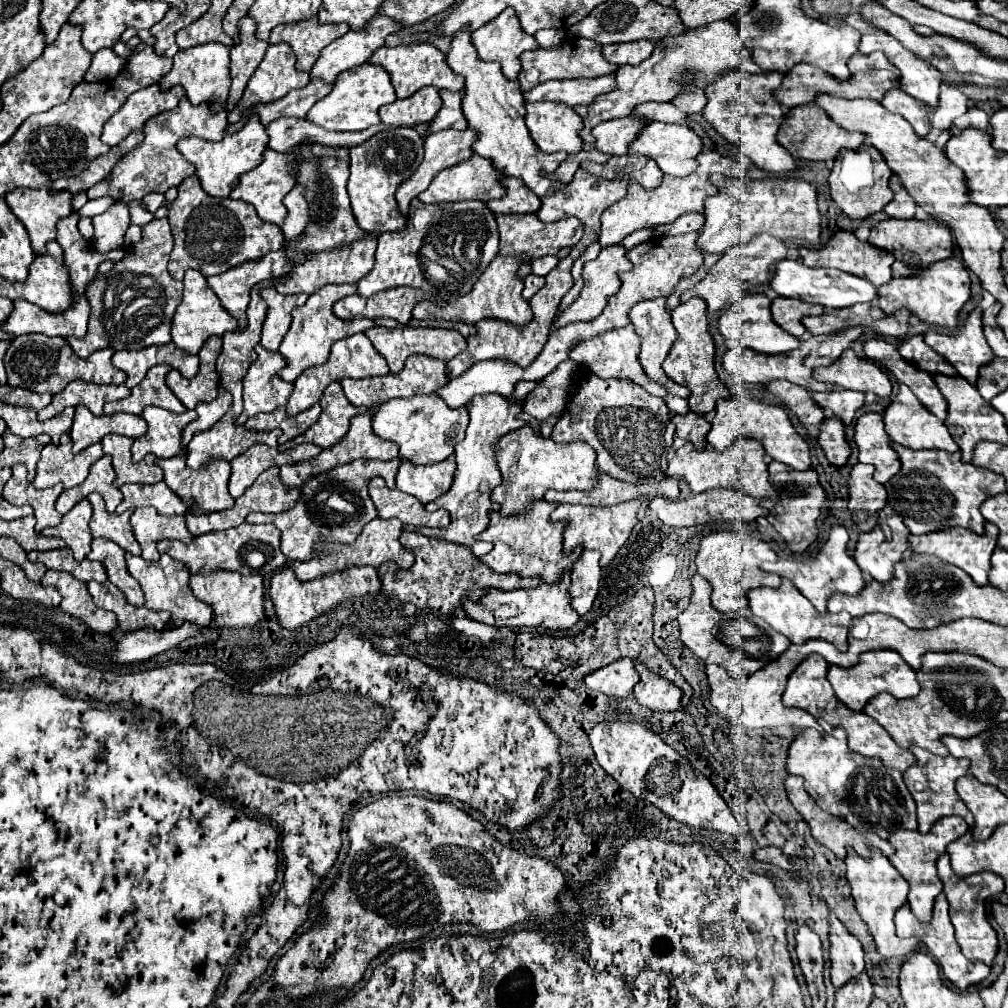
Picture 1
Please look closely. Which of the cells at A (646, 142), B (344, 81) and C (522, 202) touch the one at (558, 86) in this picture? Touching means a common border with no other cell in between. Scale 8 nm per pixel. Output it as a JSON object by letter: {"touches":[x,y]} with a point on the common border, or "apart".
{"A":"apart","B":"apart","C":"apart"}

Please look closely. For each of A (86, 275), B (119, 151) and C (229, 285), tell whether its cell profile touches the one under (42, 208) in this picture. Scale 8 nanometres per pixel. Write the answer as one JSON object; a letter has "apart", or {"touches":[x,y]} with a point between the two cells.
{"A":{"touches":[58,220]},"B":{"touches":[67,190]},"C":"apart"}

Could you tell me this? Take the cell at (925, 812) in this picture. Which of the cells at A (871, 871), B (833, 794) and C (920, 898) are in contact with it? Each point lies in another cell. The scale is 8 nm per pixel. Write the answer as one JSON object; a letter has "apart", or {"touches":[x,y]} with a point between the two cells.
{"A":"apart","B":{"touches":[913,798]},"C":{"touches":[941,819]}}

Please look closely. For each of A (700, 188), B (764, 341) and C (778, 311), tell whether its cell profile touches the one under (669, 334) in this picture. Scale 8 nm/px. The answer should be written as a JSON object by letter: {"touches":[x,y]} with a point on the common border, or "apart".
{"A":"apart","B":"apart","C":"apart"}

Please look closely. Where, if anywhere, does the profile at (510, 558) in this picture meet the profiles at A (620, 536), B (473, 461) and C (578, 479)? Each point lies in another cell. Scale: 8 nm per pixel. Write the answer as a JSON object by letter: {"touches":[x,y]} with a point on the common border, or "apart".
{"A":{"touches":[564,532]},"B":{"touches":[484,530]},"C":{"touches":[522,510]}}

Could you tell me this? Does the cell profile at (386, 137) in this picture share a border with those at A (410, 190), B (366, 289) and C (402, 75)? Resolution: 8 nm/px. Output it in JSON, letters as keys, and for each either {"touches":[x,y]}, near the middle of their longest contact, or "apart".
{"A":{"touches":[408,177]},"B":{"touches":[395,231]},"C":"apart"}

